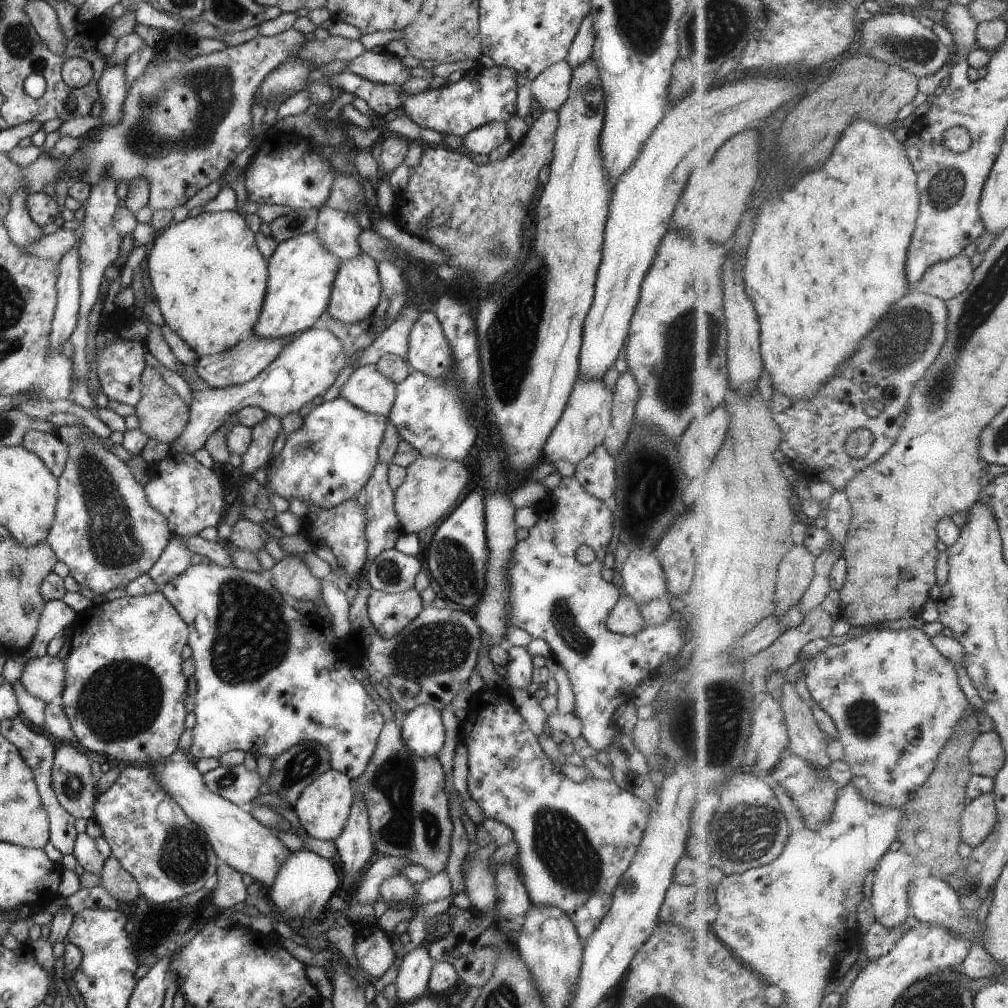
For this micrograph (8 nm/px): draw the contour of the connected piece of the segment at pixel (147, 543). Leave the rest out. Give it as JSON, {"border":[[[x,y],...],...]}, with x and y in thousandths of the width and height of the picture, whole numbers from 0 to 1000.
{"border":[[[80,419],[70,423],[80,423],[84,431],[66,440],[64,463],[57,474],[57,497],[53,519],[49,524],[46,540],[55,553],[68,563],[68,570],[79,582],[84,581],[94,590],[102,590],[112,583],[124,582],[126,577],[145,569],[154,560],[170,533],[164,514],[146,500],[142,484],[130,472],[128,464],[116,452],[104,446],[91,429]]]}

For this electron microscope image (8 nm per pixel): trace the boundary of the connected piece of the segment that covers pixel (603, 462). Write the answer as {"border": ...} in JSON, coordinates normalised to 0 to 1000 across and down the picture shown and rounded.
{"border":[[[595,439],[570,460],[568,474],[582,491],[605,500],[610,486],[609,464],[609,454],[602,450]]]}

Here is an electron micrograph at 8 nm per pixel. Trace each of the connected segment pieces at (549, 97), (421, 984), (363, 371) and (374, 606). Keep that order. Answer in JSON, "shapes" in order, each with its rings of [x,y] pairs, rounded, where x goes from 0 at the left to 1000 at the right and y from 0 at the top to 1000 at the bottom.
{"shapes":[[[[561,60],[547,63],[525,81],[529,98],[539,110],[552,111],[563,97],[566,77],[567,69]]],[[[422,936],[414,938],[400,948],[391,974],[393,990],[398,995],[410,994],[421,986],[430,956]]],[[[371,362],[355,363],[338,383],[337,394],[360,409],[384,414],[392,394],[392,383]]],[[[410,582],[392,588],[368,586],[363,597],[364,612],[381,633],[393,630],[419,604],[417,589]]]]}

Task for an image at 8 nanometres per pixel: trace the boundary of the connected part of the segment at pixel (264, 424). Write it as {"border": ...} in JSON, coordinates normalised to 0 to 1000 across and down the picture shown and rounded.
{"border":[[[264,412],[248,426],[249,439],[243,449],[238,453],[237,466],[243,472],[251,472],[251,468],[269,455],[269,445],[272,437],[279,430],[277,414]]]}

